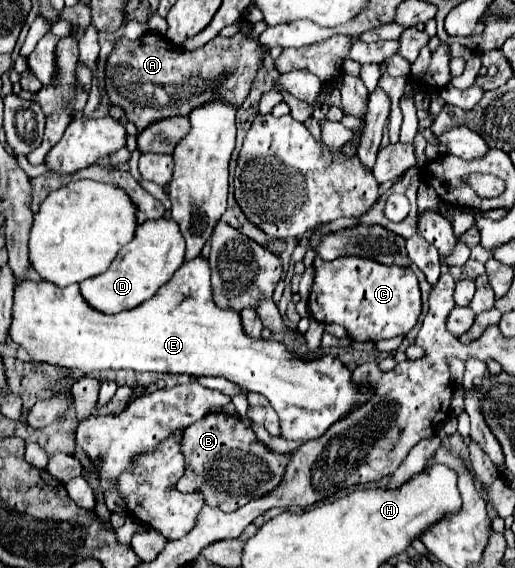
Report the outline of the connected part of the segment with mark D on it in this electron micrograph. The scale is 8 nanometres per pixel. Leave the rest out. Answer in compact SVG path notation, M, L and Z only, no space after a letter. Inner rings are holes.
M172 218L146 220L144 224L138 224L134 240L120 248L118 256L104 274L80 282L80 294L88 304L92 304L92 308L104 314L118 314L122 310L136 308L138 304L152 298L156 290L166 284L182 266L184 250L184 236Z

